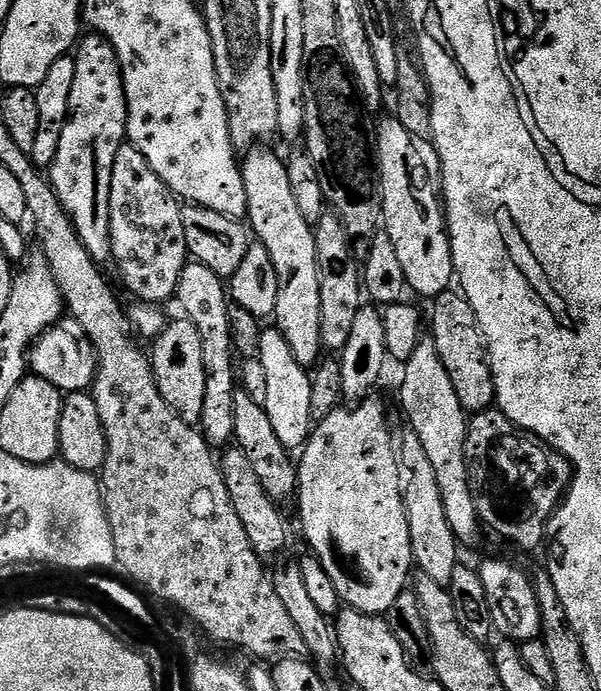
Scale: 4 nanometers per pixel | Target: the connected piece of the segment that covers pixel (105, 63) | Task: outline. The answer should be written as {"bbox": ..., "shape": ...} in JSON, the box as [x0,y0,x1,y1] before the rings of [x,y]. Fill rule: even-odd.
{"bbox":[50,34,128,262],"shape":[[[99,34],[85,35],[74,55],[76,65],[68,103],[68,121],[58,142],[58,154],[54,154],[50,179],[52,189],[68,211],[86,250],[93,260],[108,262],[112,258],[110,178],[114,158],[118,158],[118,150],[126,143],[128,103],[118,54],[109,40]]]}

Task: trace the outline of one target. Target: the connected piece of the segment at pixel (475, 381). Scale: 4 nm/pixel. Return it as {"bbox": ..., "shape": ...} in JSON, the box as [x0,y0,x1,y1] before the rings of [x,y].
{"bbox":[430,290,496,414],"shape":[[[449,290],[435,297],[432,304],[432,332],[430,338],[436,343],[438,354],[442,358],[442,364],[446,366],[446,374],[450,374],[450,382],[454,382],[454,391],[458,394],[458,402],[462,402],[464,411],[469,414],[487,412],[496,403],[496,387],[494,386],[494,374],[492,367],[488,365],[488,350],[484,347],[484,335],[480,333],[478,318],[459,290]]]}

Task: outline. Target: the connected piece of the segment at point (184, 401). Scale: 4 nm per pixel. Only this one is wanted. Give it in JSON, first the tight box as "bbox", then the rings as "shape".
{"bbox":[150,318,206,425],"shape":[[[186,318],[180,320],[169,319],[164,329],[156,335],[155,340],[150,344],[150,359],[152,361],[152,373],[158,386],[158,394],[166,398],[170,407],[181,416],[187,424],[199,425],[202,405],[206,403],[206,358],[202,354],[202,334],[198,334],[198,326]]]}

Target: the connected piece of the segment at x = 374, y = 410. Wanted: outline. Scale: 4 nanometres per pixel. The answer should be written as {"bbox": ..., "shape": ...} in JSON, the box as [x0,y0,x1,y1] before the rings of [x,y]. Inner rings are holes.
{"bbox":[298,398,414,616],"shape":[[[369,398],[367,400],[361,400],[359,402],[353,403],[351,406],[341,406],[335,408],[330,415],[328,415],[324,420],[319,421],[313,427],[311,436],[308,437],[308,443],[304,445],[302,451],[299,453],[298,456],[298,482],[300,483],[298,489],[298,504],[300,500],[300,528],[304,531],[304,536],[308,539],[308,544],[313,553],[319,556],[320,561],[322,562],[322,566],[326,570],[326,574],[330,574],[330,578],[334,582],[334,586],[338,590],[338,594],[340,595],[341,601],[347,607],[356,608],[359,612],[369,612],[371,616],[378,616],[381,614],[387,614],[390,608],[394,605],[394,600],[398,598],[400,594],[404,592],[405,589],[409,587],[410,580],[408,582],[408,575],[411,572],[414,572],[414,561],[412,559],[412,543],[410,542],[410,526],[408,525],[408,519],[406,518],[406,510],[404,509],[404,489],[402,487],[402,481],[400,478],[400,465],[398,463],[398,448],[397,445],[394,443],[394,436],[392,440],[392,432],[388,429],[388,412],[384,409],[384,404],[380,400],[376,400],[377,398]]]}

